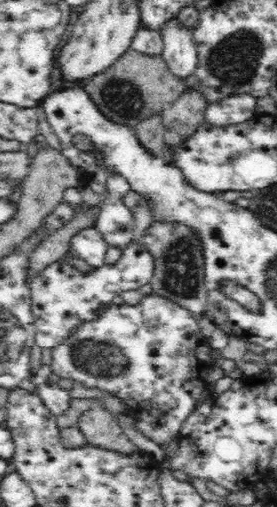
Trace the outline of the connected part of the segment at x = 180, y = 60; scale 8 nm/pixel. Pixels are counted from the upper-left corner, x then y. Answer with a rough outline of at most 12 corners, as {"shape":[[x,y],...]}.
{"shape":[[176,16],[159,33],[161,57],[184,79],[198,67],[192,28]]}

